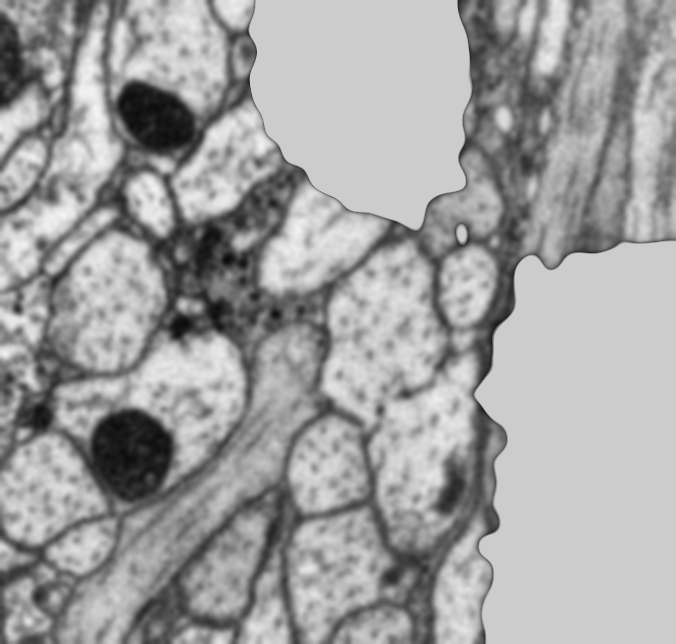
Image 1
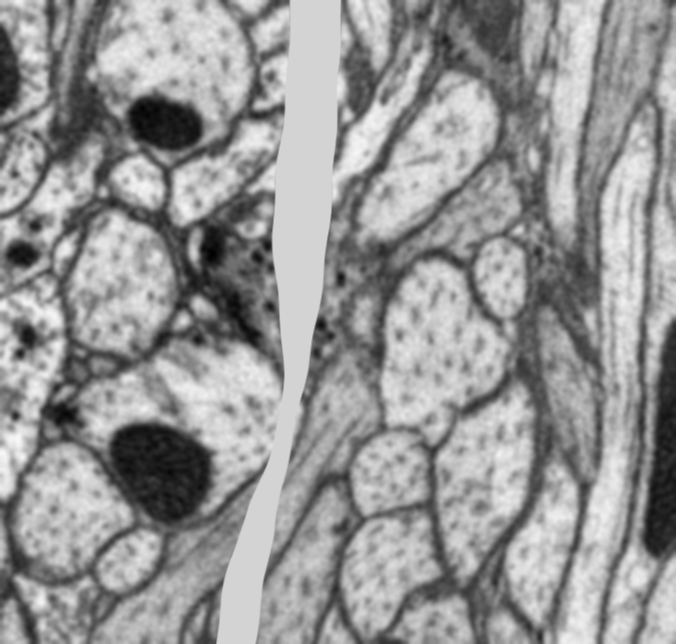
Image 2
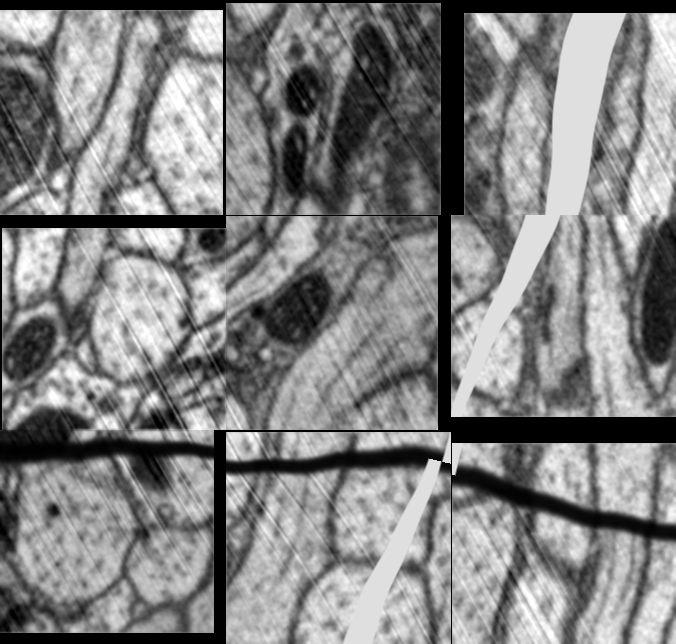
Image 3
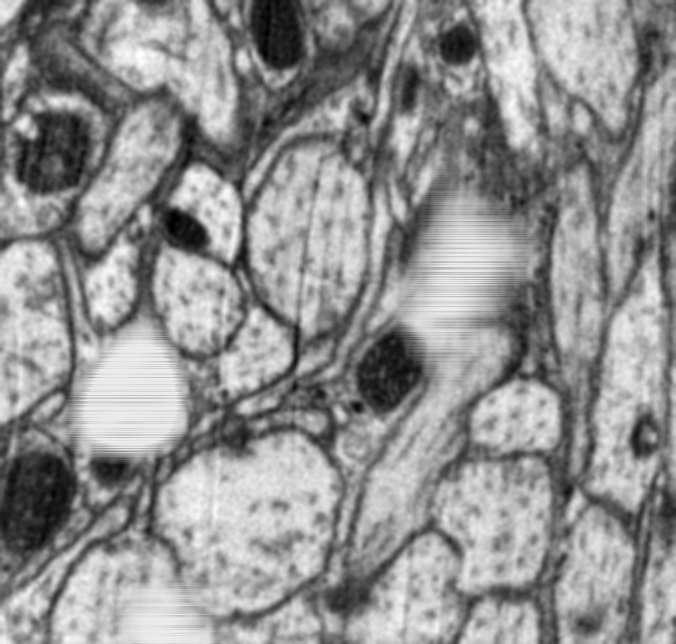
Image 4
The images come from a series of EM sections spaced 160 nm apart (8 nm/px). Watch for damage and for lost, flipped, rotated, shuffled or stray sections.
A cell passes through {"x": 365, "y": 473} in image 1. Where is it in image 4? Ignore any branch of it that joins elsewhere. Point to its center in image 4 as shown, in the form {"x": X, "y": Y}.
{"x": 409, "y": 606}

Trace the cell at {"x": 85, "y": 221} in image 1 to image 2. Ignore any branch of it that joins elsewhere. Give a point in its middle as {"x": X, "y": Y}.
{"x": 68, "y": 247}

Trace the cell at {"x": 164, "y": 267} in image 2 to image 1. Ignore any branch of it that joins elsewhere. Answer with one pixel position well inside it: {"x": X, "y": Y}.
{"x": 117, "y": 290}

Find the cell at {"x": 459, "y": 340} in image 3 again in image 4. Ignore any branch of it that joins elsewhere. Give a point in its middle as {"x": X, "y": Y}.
{"x": 521, "y": 417}

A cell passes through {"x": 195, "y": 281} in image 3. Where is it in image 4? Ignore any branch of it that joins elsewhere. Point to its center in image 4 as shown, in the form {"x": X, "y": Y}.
{"x": 263, "y": 346}

